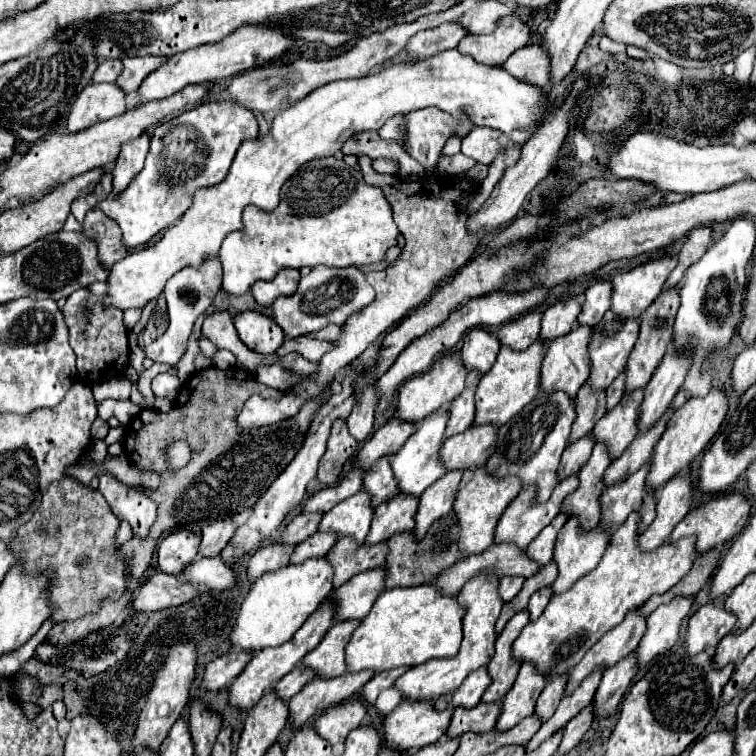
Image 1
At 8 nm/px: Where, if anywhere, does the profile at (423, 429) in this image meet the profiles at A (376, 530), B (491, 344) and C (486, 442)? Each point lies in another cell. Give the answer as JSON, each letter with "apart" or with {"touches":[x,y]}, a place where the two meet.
{"A":{"touches":[408,496]},"B":"apart","C":{"touches":[439,459]}}

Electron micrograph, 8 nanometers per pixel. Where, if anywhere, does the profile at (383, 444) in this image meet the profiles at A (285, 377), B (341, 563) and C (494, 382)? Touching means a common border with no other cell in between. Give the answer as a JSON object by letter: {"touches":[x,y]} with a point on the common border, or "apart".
{"A":"apart","B":"apart","C":"apart"}

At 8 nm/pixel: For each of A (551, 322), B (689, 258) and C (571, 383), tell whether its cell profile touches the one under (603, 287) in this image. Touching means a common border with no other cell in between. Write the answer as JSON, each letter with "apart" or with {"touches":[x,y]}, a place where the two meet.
{"A":{"touches":[579,313]},"B":"apart","C":{"touches":[585,325]}}

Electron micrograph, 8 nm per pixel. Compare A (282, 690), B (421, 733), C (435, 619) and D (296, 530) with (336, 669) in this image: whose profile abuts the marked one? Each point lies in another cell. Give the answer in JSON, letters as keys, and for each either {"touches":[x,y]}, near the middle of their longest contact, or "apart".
{"A":{"touches":[308,668]},"B":"apart","C":{"touches":[346,646]},"D":"apart"}

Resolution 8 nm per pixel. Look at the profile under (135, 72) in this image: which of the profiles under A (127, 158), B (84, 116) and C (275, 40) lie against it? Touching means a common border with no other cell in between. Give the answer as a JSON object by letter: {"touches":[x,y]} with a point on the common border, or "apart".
{"A":"apart","B":{"touches":[120,87]},"C":{"touches":[152,72]}}

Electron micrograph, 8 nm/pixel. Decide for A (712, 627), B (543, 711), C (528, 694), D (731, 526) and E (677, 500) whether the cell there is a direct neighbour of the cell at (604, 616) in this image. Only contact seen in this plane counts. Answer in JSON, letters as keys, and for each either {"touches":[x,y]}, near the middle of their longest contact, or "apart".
{"A":"apart","B":{"touches":[557,676]},"C":{"touches":[536,670]},"D":{"touches":[685,537]},"E":{"touches":[648,551]}}

